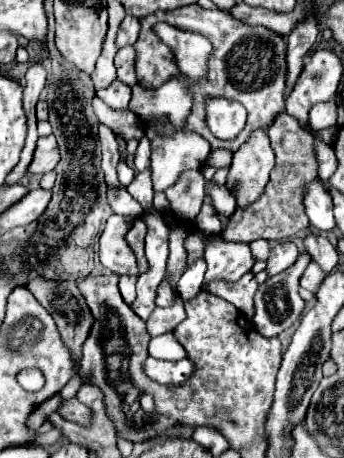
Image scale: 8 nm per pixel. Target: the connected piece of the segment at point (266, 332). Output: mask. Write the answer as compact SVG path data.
M302 253L298 257L298 261L290 269L286 269L286 273L268 277L266 283L262 283L260 289L256 291L256 297L254 297L254 317L252 317L252 321L254 321L254 327L258 329L260 335L264 335L264 337L278 337L304 311L304 301L298 295L298 281L300 281L300 277L302 277L308 261L310 261L310 255L308 253Z

